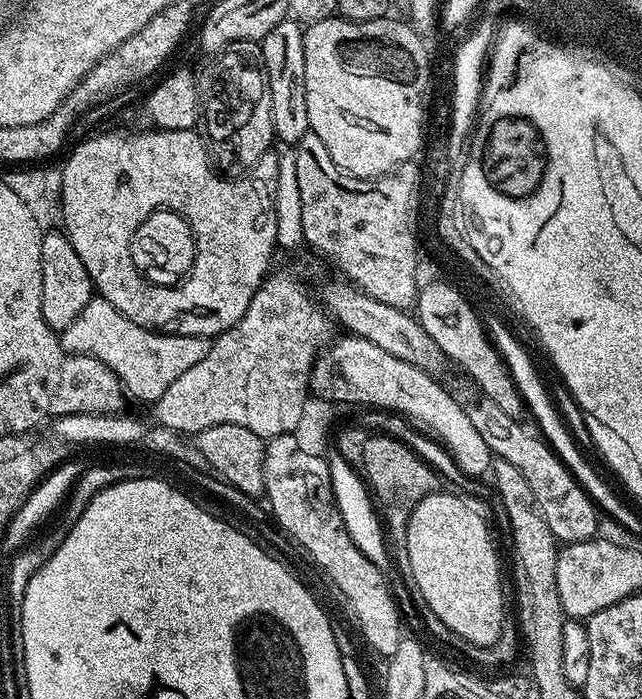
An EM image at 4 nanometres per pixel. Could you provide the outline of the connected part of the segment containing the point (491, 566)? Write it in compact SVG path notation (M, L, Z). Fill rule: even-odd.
M441 490L432 492L410 514L408 533L406 534L406 550L410 558L411 583L416 583L416 592L446 622L453 637L464 639L465 645L477 644L486 647L499 637L502 630L503 618L506 613L506 603L503 600L500 577L500 560L496 557L496 548L492 545L492 536L484 525L484 520L471 508L467 499L453 494L451 491Z

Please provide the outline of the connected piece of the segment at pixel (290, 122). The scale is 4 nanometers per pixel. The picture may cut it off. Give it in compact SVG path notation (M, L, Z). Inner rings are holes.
M285 18L266 34L259 45L264 55L262 67L268 78L270 90L270 114L272 131L277 141L285 140L285 145L295 146L310 130L306 118L306 62L302 54L304 28L296 20Z

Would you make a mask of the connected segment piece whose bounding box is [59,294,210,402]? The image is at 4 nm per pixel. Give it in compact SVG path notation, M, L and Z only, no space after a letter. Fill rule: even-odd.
M98 294L86 302L86 310L82 310L82 314L78 314L78 318L74 318L74 322L59 333L59 337L60 345L66 351L93 356L114 370L129 397L137 396L149 402L162 398L166 388L176 378L182 377L186 370L202 361L210 345L203 336L170 336L138 326L138 322L130 322L126 314L118 314L118 310L114 310L114 306Z

